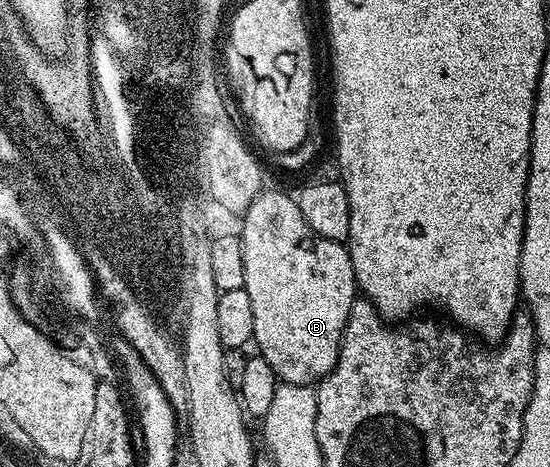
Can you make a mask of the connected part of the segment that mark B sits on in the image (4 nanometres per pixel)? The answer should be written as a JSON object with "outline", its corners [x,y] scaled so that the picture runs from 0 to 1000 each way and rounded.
{"outline":[[[478,409],[467,424],[449,443],[449,452],[435,473],[435,505],[438,510],[438,529],[442,533],[442,597],[445,600],[444,619],[449,632],[456,632],[456,668],[464,681],[464,709],[460,711],[458,737],[467,739],[465,754],[478,767],[485,769],[485,777],[493,777],[493,786],[500,794],[500,803],[520,824],[567,824],[575,827],[598,797],[602,786],[609,786],[613,762],[616,760],[616,743],[620,741],[620,719],[624,717],[624,700],[631,692],[631,675],[638,666],[638,649],[651,634],[653,621],[649,600],[645,597],[645,580],[642,565],[635,552],[635,535],[622,518],[604,516],[602,512],[587,512],[565,495],[565,486],[558,486],[558,478],[551,469],[551,460],[544,460],[544,443],[538,428],[531,420],[525,422],[518,413],[489,413]]]}

